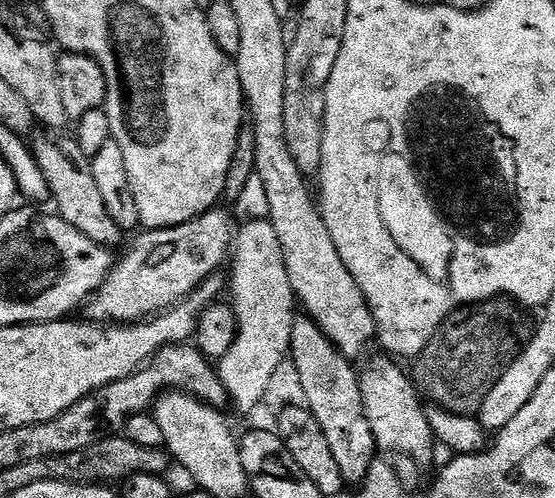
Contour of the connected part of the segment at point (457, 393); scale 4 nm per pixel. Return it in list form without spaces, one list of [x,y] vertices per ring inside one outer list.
[[[507,298],[480,300],[478,304],[456,307],[433,334],[420,356],[414,357],[413,379],[432,405],[458,416],[475,416],[489,390],[497,386],[501,374],[518,358],[521,336],[515,333],[519,316]]]

